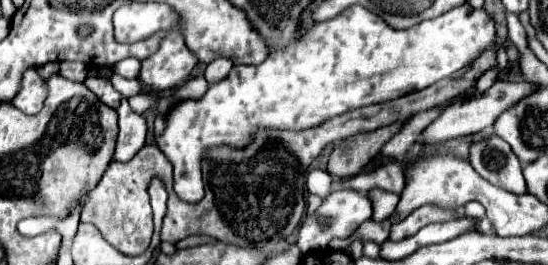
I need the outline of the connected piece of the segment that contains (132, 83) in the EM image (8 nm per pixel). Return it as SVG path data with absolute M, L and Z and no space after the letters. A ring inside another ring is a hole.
M113 74L111 82L115 84L115 90L121 92L123 98L131 98L131 96L137 96L137 94L145 92L145 86L137 78L135 80L127 80L127 78L121 78L119 74Z

